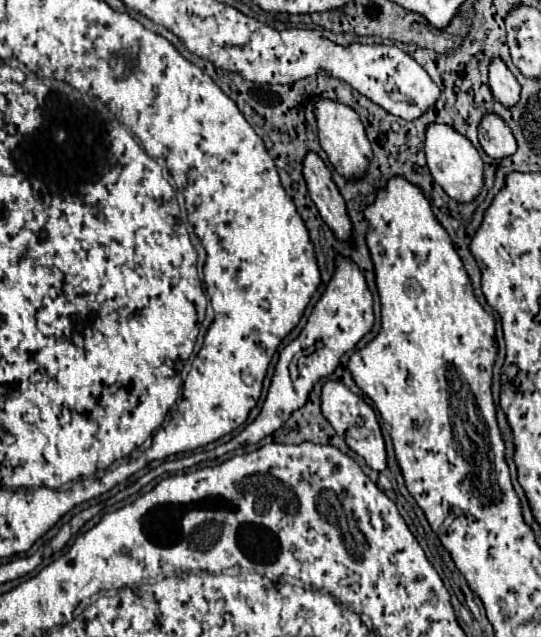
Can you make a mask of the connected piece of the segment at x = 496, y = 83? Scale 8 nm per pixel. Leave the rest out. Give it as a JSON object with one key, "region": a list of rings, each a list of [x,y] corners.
{"region":[[[493,58],[489,64],[489,86],[495,100],[505,104],[507,108],[513,108],[517,104],[521,86],[501,58]]]}

